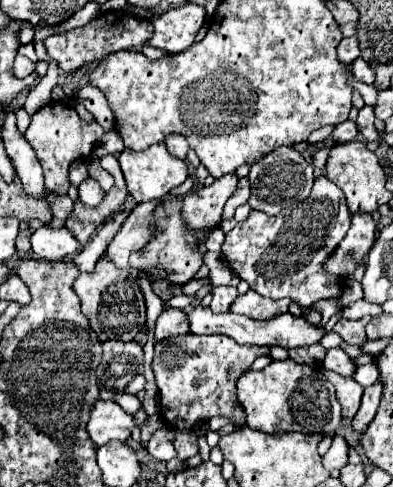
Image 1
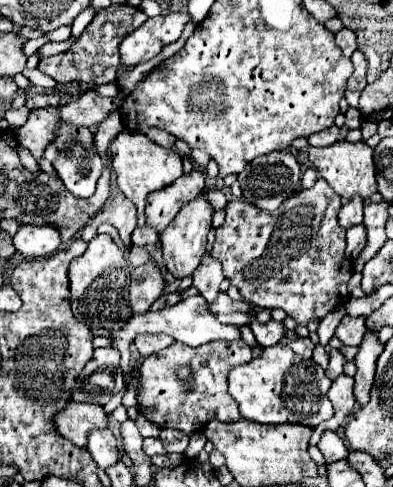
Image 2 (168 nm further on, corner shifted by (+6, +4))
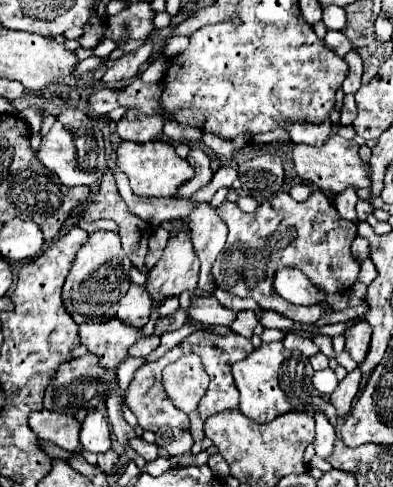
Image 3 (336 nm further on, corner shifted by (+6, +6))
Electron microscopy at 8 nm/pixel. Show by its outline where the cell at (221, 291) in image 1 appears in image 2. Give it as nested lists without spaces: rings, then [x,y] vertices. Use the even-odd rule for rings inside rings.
[[[206,254],[202,258],[202,262],[200,262],[200,266],[194,270],[192,278],[194,278],[194,286],[206,298],[206,302],[216,300],[216,296],[220,292],[218,286],[224,280],[224,274],[222,274],[222,268],[220,268],[220,262],[218,260],[214,260],[212,256]]]

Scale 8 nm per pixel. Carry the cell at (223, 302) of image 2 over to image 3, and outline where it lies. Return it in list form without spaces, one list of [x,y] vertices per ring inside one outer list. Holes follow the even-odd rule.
[[[200,296],[192,298],[190,308],[188,308],[188,320],[202,322],[202,324],[228,326],[230,322],[234,322],[234,318],[236,318],[236,312],[220,306],[214,296],[210,296],[210,298],[200,298]]]

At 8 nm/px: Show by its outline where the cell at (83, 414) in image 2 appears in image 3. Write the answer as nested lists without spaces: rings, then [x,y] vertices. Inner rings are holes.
[[[40,410],[30,414],[28,426],[38,438],[50,440],[58,444],[62,450],[76,452],[80,446],[80,440],[78,440],[80,422],[74,416],[58,414],[52,410]]]

